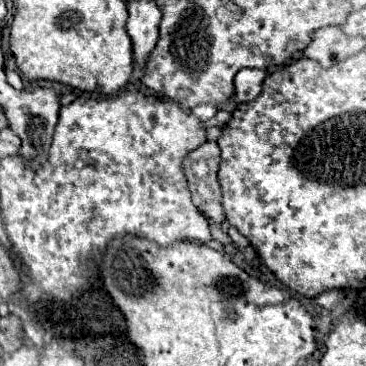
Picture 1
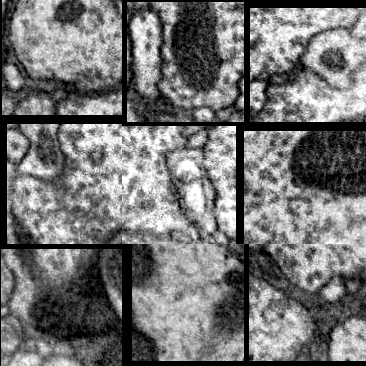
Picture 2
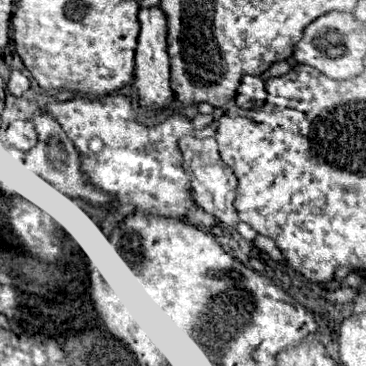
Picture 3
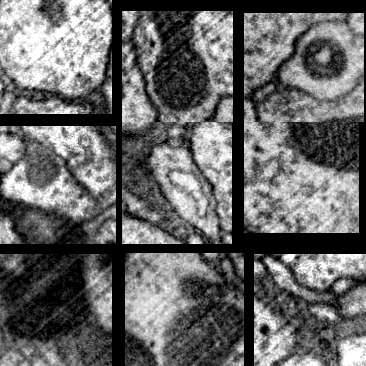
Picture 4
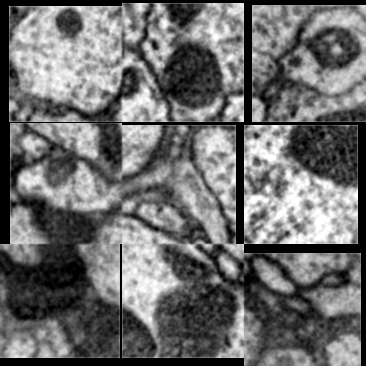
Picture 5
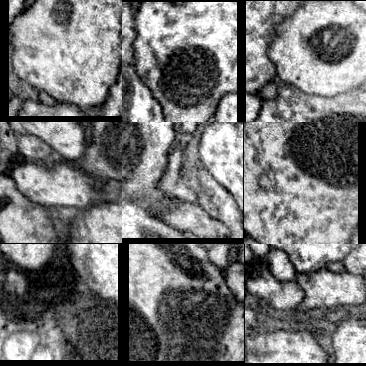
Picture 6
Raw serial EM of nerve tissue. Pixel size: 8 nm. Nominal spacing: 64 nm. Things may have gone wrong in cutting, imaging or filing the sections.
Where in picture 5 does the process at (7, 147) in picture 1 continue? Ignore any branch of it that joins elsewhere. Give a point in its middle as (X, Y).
(32, 144)

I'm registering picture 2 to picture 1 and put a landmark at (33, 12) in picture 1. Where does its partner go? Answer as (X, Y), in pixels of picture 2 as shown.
(35, 5)

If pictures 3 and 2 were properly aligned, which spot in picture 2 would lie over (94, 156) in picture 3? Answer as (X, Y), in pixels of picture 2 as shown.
(89, 165)

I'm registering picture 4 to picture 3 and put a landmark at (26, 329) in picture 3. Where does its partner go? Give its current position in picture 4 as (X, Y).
(25, 332)

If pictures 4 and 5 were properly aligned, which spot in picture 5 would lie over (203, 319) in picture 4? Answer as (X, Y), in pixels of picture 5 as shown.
(201, 301)

